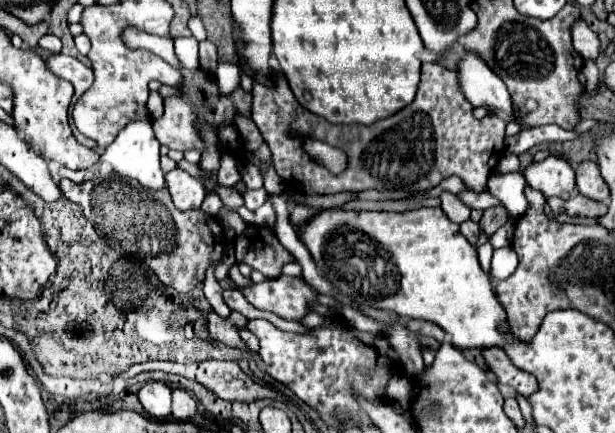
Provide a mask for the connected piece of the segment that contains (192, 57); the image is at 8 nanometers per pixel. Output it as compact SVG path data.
M175 38L175 56L183 68L197 70L199 68L199 54L197 54L197 40L189 38Z

